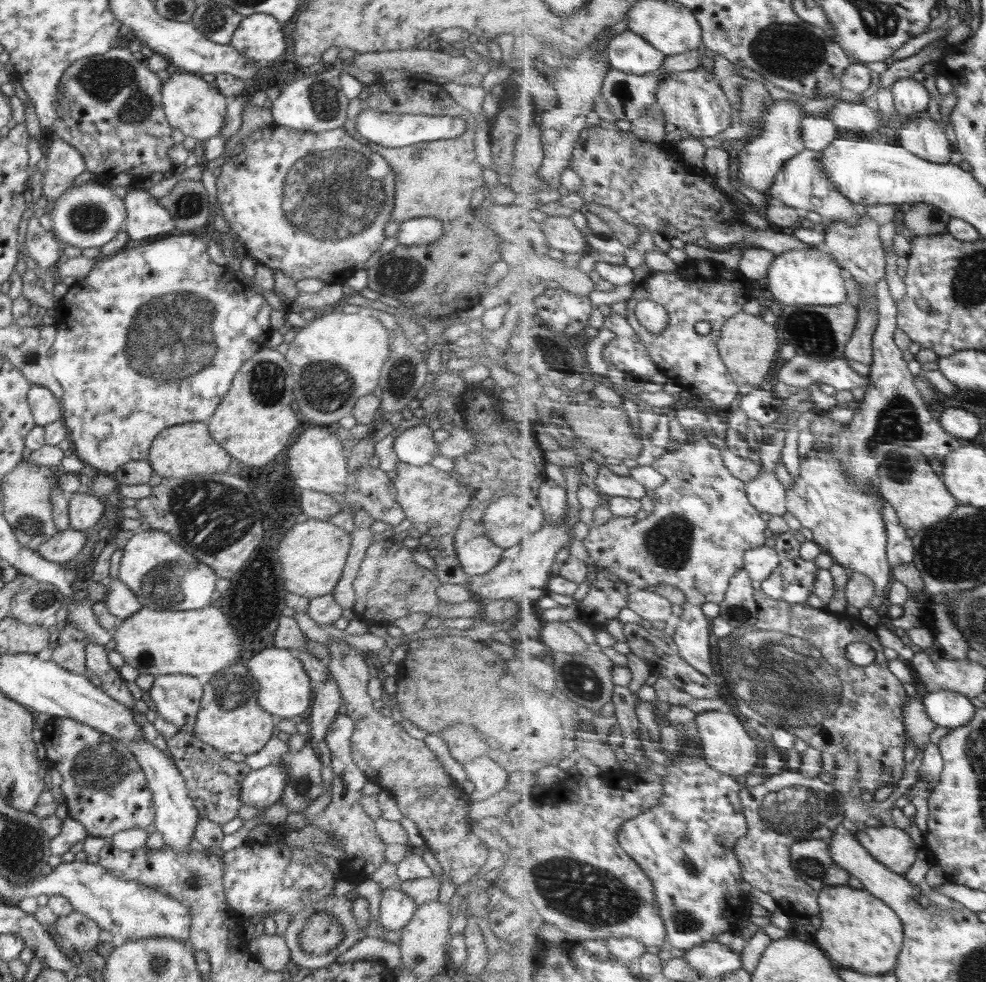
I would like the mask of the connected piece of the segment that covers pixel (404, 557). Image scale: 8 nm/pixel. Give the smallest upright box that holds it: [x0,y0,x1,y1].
[353,540,483,625]

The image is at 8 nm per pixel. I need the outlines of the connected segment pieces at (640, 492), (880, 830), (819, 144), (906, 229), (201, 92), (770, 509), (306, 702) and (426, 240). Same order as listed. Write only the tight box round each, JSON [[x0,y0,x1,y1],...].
[[596,467,649,499],[857,825,919,875],[804,114,842,151],[893,203,953,242],[161,71,229,141],[748,471,788,516],[247,648,312,718],[395,218,443,245]]

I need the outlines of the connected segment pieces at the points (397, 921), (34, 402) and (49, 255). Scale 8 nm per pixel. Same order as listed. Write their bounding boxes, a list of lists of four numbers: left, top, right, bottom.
[[379,886,417,931],[27,384,63,427],[25,217,64,270]]

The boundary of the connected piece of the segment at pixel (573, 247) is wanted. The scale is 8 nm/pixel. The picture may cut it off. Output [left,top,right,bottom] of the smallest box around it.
[541,216,589,253]

